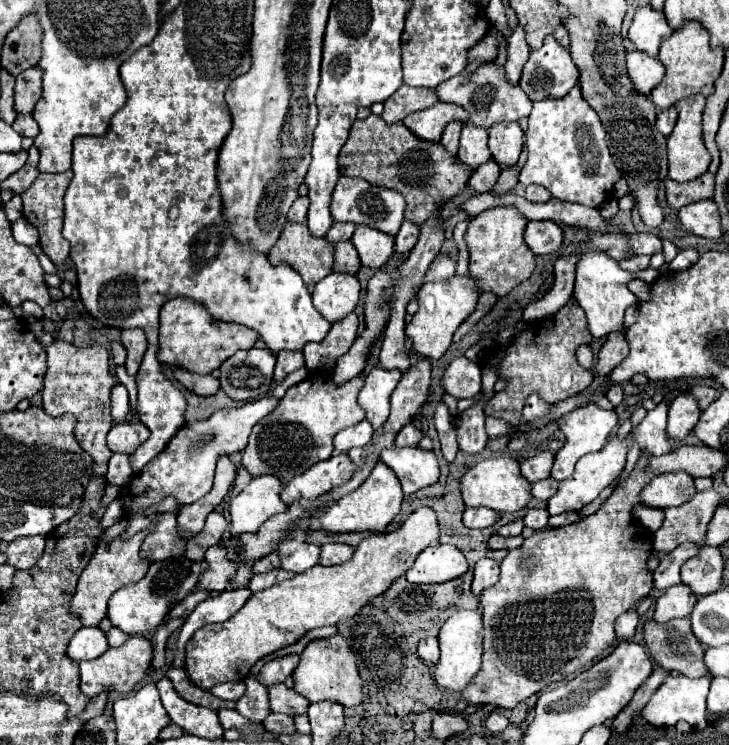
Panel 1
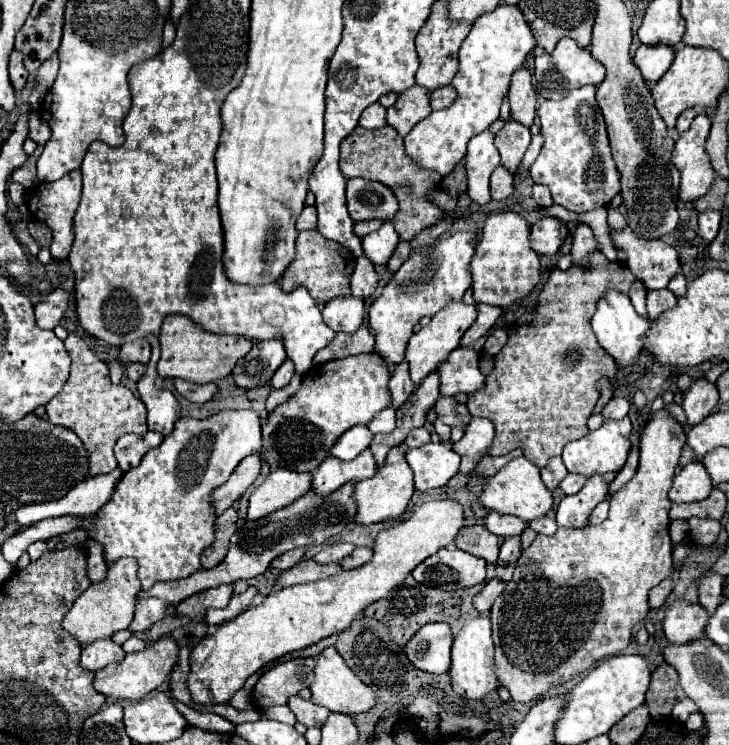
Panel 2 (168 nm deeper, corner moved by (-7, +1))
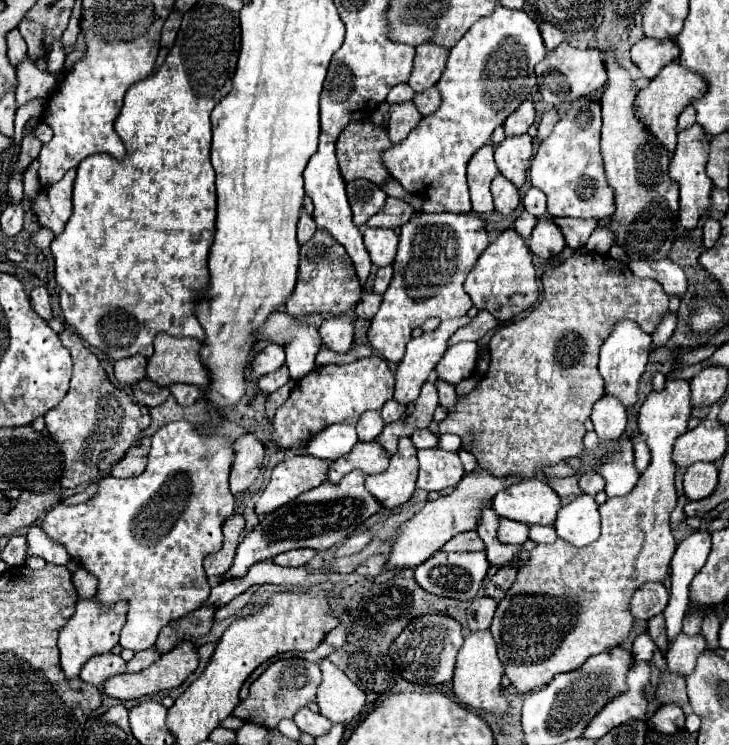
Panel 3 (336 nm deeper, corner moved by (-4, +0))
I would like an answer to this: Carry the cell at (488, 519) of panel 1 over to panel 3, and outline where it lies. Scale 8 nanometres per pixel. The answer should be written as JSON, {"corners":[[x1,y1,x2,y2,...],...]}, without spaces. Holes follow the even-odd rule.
{"corners":[[500,518,498,540,504,544,524,544,528,540,528,530,530,530,530,526,522,524,522,522]]}

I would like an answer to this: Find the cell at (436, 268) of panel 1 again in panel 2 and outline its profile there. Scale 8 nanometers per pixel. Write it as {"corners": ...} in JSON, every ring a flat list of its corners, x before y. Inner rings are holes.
{"corners":[[441,219,429,225,411,239,411,257,383,287,379,299,369,309,369,325,375,335,375,353,389,363,401,363,405,359,407,341,413,335,413,325,423,315,435,315,451,301,461,301,471,287,469,261,475,251,477,225,469,219]]}

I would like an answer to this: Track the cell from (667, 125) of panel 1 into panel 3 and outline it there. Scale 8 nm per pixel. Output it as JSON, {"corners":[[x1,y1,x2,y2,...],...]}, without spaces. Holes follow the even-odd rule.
{"corners":[[686,106,684,112,678,116,678,130,682,132,682,130,690,128,694,122,696,122,696,110,694,110,694,106]]}

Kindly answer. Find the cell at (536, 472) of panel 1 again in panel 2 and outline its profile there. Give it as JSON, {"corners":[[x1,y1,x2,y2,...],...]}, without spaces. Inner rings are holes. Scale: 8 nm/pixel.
{"corners":[[561,457,551,459,551,463,545,469,541,469,541,479,551,491,559,487,559,483,565,479,565,475,567,475,567,469,565,469]]}

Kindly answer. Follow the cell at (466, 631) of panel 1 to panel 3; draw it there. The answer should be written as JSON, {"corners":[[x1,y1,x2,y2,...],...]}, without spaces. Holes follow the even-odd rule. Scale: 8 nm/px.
{"corners":[[490,630,472,632,470,636,466,636,466,640,456,656,456,668,454,668,454,678,452,678,452,682,454,682,452,690,454,690,456,698,466,706,504,714,508,710,508,700,504,698,502,688,500,688,502,676,504,676,504,666,498,660,496,644,494,644]]}

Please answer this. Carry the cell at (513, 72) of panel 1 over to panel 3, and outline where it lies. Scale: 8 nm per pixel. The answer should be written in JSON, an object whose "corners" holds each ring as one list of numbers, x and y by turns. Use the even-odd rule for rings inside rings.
{"corners":[[530,98,530,100,524,100,520,104,520,108,516,112,512,112,512,116,508,116,508,120,504,122,504,130,508,136,526,134,528,128,532,126,532,122,534,122,534,102]]}

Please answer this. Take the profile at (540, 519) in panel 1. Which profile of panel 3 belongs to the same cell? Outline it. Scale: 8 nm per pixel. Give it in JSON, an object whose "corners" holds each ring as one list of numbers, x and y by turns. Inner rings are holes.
{"corners":[[532,526,530,528,530,540,534,540,534,542,544,542,544,544,548,544,548,542,554,542,558,536,556,536,556,530,554,530,554,526]]}

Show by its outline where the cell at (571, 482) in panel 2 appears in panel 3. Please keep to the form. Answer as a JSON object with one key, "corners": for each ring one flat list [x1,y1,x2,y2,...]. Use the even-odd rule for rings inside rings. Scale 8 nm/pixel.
{"corners":[[586,472,578,478,578,484,580,484,580,490,584,494,592,494,596,496,600,490,604,490,604,478,600,474,594,474,594,472]]}

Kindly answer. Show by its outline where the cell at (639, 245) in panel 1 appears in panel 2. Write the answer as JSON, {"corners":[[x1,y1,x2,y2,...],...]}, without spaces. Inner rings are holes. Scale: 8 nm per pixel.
{"corners":[[629,227,623,231,611,231,611,237,615,247,629,255,627,267,647,289,665,289,667,283,681,273,675,247,663,241,643,241,635,237]]}

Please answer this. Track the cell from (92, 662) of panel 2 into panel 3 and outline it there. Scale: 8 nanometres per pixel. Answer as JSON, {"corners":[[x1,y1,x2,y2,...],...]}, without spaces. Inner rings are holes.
{"corners":[[104,652,100,656,92,656,84,668,80,670,80,678,84,682,90,682,94,686,102,686,104,680,108,680,114,674,122,674,126,672,126,662,122,656,112,654,112,652]]}

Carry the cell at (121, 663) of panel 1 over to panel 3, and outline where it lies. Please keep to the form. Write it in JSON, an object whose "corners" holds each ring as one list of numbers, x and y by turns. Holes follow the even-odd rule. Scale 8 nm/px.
{"corners":[[184,640,180,642,178,646,174,646,170,652,162,654,154,664,150,664,148,668,140,670,140,672,124,672,120,676,112,676,104,682,104,688,102,692,112,696,112,698,118,698,118,700,136,700,140,696,146,696,146,694,156,694,156,692,164,692,164,690,172,690,176,686,180,686,198,666,198,654,196,654,196,648,192,646,192,642]]}

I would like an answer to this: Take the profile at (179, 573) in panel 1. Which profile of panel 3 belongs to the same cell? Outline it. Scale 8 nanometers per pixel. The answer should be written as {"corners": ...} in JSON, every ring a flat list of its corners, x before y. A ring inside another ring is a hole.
{"corners":[[360,470,346,474,338,484,328,484,326,480,320,486,300,494,296,500,284,504,284,508,278,508,276,512,262,516,260,522,252,530,248,530,244,540,238,544,234,564,228,568,224,576,220,576,220,582,228,578,240,578,248,572,250,566,258,562,270,562,274,556,288,550,328,550,334,544,346,540,350,534,354,534,354,530,378,510,380,504,376,502,376,498,364,490,364,474]]}

